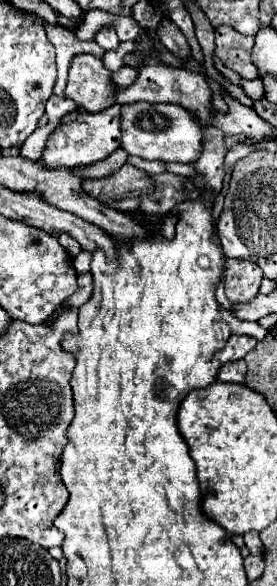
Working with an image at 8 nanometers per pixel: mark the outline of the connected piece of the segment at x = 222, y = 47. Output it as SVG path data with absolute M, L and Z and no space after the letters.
M218 27L216 29L216 57L232 71L236 71L242 79L256 79L258 71L252 65L250 51L254 45L254 37L244 37L232 27Z

